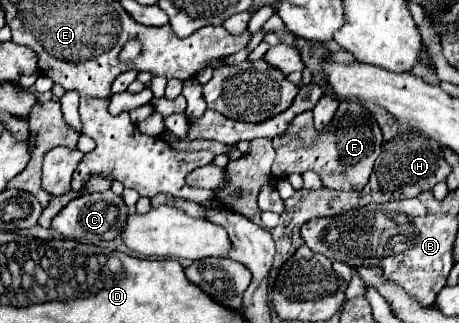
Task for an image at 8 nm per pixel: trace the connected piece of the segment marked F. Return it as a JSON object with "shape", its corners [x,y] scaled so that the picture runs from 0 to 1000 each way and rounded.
{"shape":[[[743,313],[717,393],[708,393],[695,412],[686,443],[682,443],[682,350],[678,344],[647,356],[634,375],[630,399],[621,406],[621,418],[608,418],[595,430],[603,486],[595,498],[590,536],[599,554],[617,554],[630,536],[686,529],[699,548],[704,573],[717,585],[782,591],[804,560],[817,492],[830,474],[830,449],[834,449],[830,399],[817,381],[813,356],[795,344],[782,319]]]}

